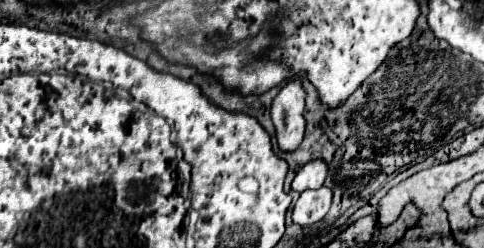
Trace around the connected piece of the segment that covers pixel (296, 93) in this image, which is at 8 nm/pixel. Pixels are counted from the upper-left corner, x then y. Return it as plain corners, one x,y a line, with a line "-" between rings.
300,81
288,83
272,103
272,121
280,151
296,151
304,137
304,89

